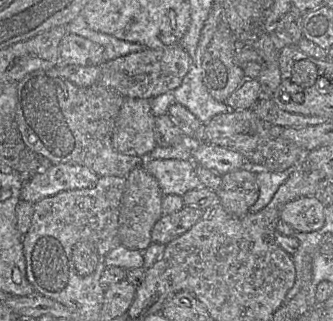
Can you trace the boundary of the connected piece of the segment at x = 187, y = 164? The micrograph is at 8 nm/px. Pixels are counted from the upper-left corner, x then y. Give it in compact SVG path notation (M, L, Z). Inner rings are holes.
M147 157L144 167L153 175L163 192L183 196L187 191L202 186L192 160L150 159Z

